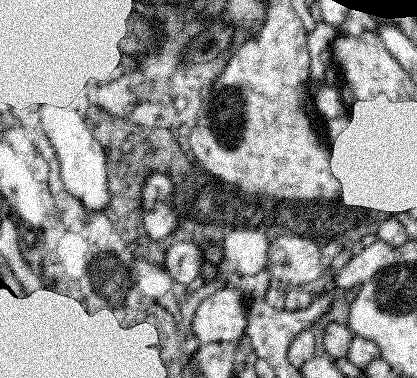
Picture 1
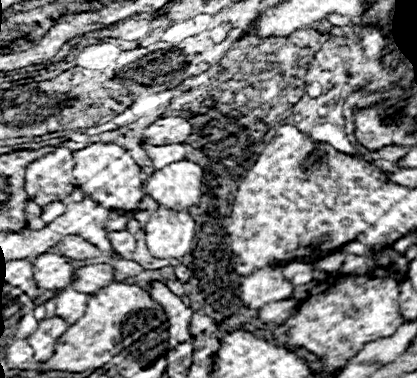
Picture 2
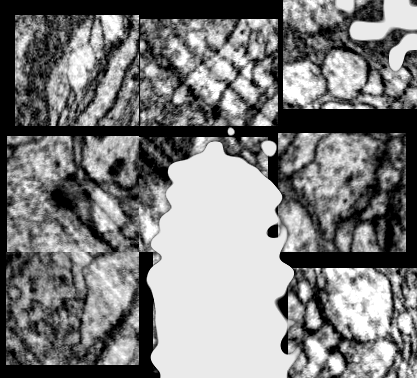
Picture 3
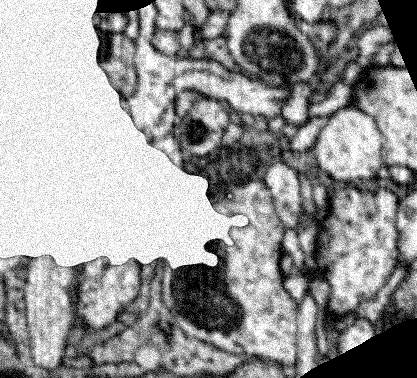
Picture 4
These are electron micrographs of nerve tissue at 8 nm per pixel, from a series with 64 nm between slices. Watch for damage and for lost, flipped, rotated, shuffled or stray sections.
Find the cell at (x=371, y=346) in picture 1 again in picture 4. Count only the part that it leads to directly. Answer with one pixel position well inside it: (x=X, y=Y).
(x=216, y=20)

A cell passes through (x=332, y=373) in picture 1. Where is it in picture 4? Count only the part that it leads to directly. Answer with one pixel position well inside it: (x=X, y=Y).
(x=168, y=2)

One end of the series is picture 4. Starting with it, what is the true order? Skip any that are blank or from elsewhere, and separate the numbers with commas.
4, 1, 2, 3

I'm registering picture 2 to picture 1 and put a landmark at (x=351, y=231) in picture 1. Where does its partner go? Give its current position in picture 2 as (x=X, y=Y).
(x=197, y=286)

